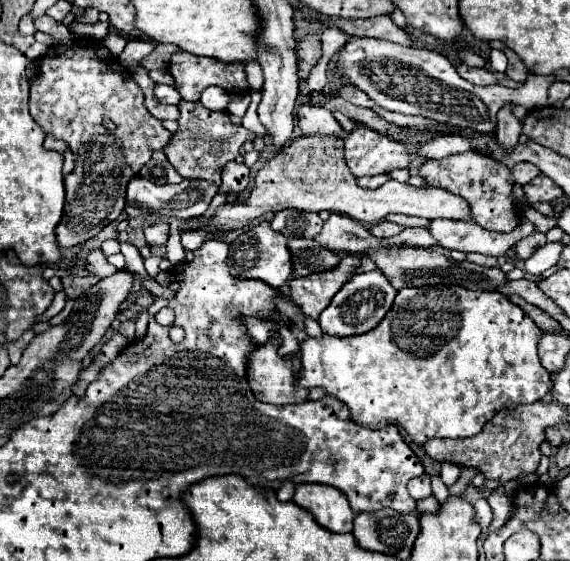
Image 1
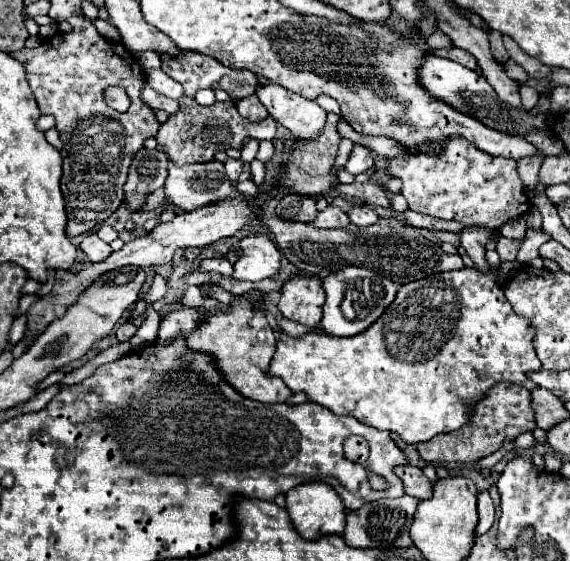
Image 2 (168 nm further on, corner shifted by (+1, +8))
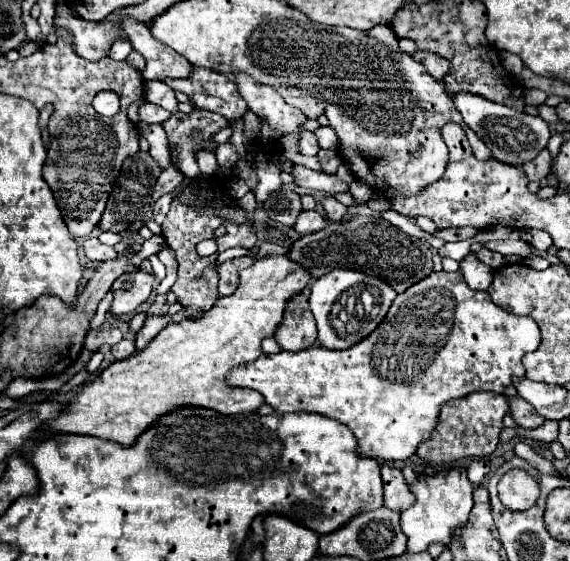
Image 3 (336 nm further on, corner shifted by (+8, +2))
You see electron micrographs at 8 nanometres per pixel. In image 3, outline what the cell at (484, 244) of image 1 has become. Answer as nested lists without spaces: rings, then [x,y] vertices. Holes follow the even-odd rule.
[[[469,253],[463,261],[461,261],[461,271],[465,275],[465,281],[471,289],[475,291],[487,291],[487,287],[493,281],[493,269],[487,267],[485,263],[477,261],[477,257],[473,253]]]

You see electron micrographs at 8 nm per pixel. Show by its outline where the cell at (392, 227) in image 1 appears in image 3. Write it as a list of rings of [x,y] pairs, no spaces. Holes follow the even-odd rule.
[[[333,197],[323,199],[323,201],[321,201],[321,205],[323,205],[323,211],[325,211],[325,217],[327,217],[327,219],[331,219],[331,221],[341,221],[341,219],[343,219],[343,215],[347,213],[347,207],[345,207],[345,205],[341,205],[339,201],[335,201]]]

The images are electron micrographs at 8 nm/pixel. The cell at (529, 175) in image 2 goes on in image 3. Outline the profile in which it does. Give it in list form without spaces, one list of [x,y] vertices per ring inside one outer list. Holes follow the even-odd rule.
[[[543,149],[533,161],[523,165],[523,171],[525,171],[529,181],[541,181],[543,177],[547,177],[549,171],[551,171],[551,155],[549,155],[549,151]]]

